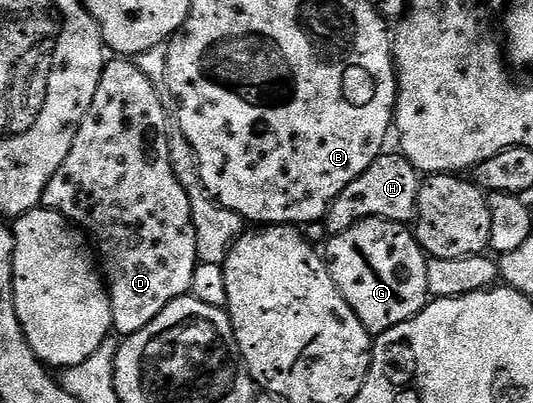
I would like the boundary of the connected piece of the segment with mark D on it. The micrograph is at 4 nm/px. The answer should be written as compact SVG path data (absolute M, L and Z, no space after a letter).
M128 58L112 59L105 63L94 102L74 138L70 154L66 154L66 162L50 178L42 204L72 221L93 241L100 240L104 253L99 253L98 260L112 300L112 327L127 338L154 322L170 302L191 293L198 261L190 198L186 198L186 190L182 190L182 182L178 182L170 162L169 109L162 106L150 78L138 70L135 62Z

